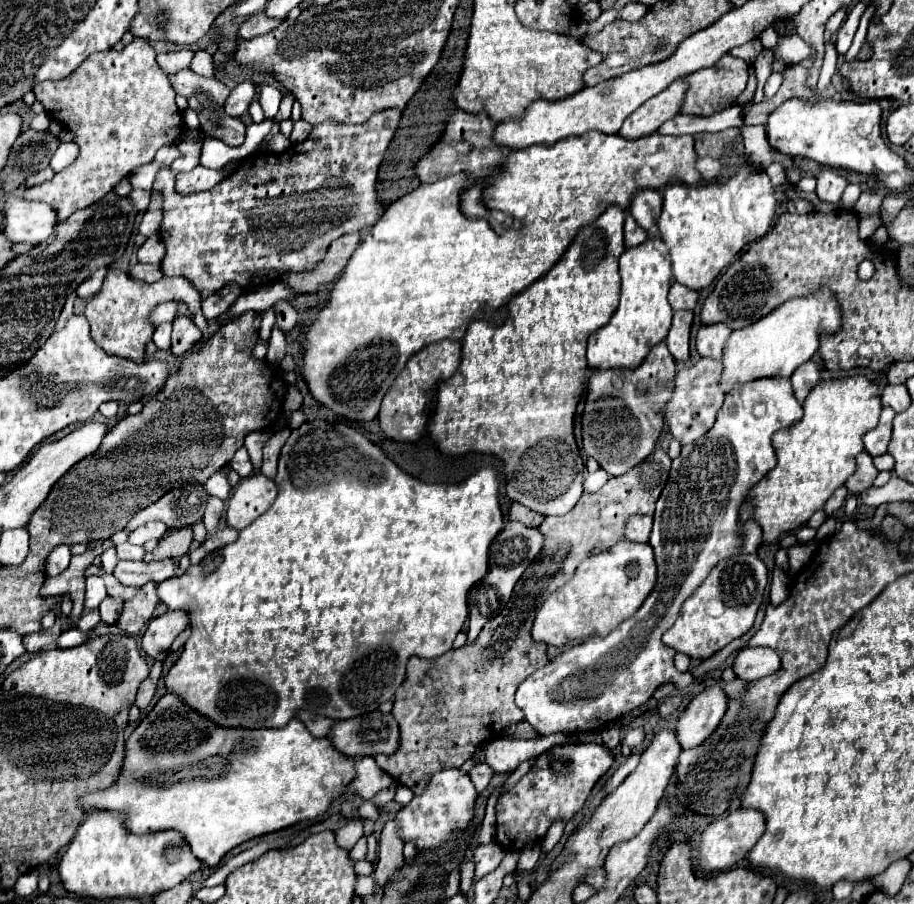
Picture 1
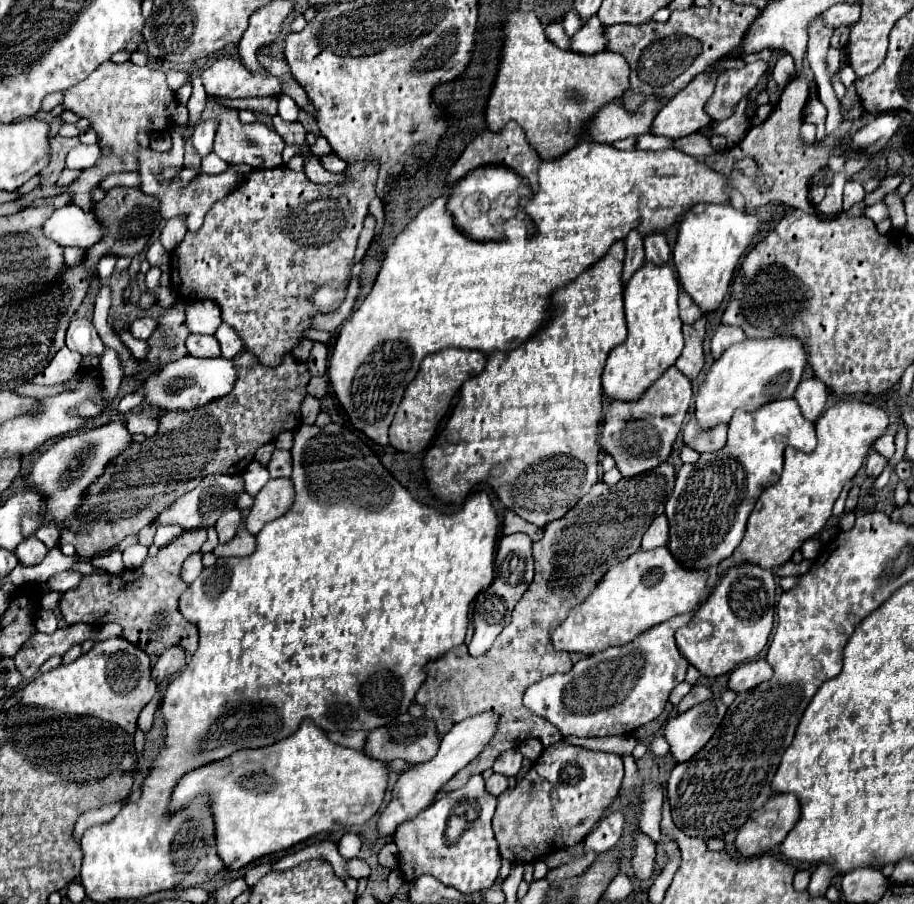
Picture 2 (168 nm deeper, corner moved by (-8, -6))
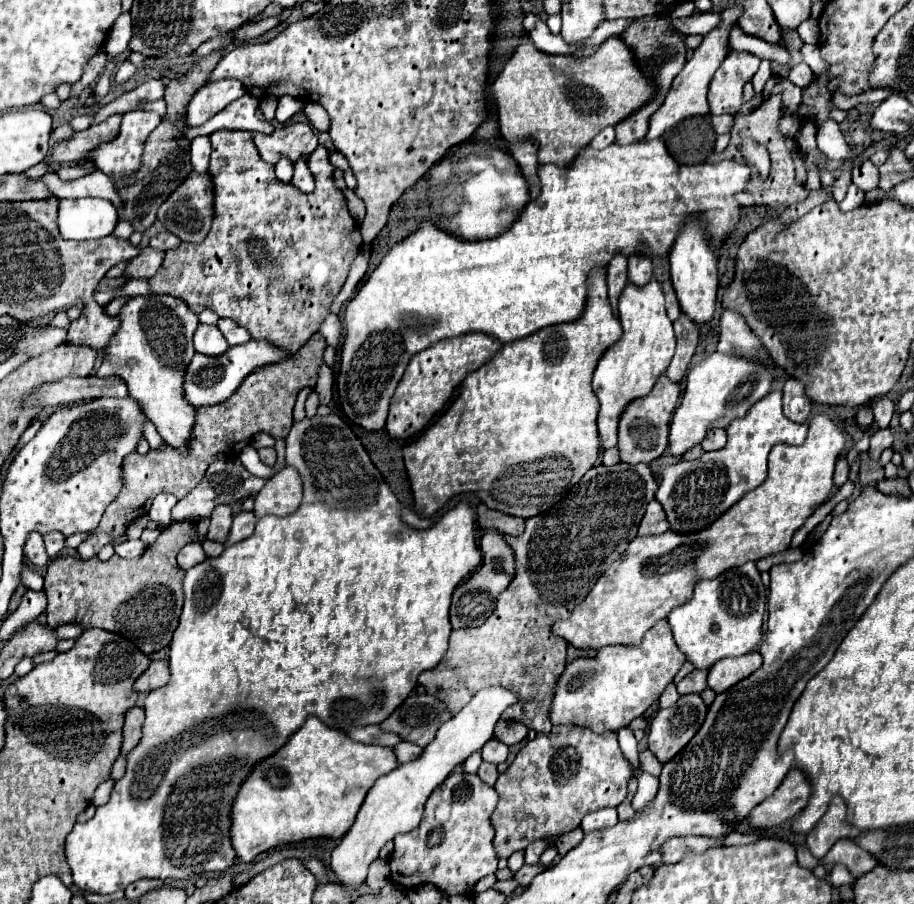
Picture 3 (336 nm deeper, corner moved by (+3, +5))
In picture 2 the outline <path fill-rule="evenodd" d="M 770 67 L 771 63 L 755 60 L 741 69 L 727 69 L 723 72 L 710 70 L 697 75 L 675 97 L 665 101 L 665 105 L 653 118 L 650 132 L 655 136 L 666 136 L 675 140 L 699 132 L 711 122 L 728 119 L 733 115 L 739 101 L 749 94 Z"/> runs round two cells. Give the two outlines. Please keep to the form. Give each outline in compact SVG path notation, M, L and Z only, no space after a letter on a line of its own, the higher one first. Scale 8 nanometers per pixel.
M755 60L741 69L718 72L713 94L704 106L706 115L711 117L712 122L724 121L731 117L739 101L749 94L759 79L768 73L770 67L771 63Z
M706 71L694 77L675 97L672 97L653 118L650 132L673 140L699 132L712 122L706 115L705 103L711 98L718 72Z

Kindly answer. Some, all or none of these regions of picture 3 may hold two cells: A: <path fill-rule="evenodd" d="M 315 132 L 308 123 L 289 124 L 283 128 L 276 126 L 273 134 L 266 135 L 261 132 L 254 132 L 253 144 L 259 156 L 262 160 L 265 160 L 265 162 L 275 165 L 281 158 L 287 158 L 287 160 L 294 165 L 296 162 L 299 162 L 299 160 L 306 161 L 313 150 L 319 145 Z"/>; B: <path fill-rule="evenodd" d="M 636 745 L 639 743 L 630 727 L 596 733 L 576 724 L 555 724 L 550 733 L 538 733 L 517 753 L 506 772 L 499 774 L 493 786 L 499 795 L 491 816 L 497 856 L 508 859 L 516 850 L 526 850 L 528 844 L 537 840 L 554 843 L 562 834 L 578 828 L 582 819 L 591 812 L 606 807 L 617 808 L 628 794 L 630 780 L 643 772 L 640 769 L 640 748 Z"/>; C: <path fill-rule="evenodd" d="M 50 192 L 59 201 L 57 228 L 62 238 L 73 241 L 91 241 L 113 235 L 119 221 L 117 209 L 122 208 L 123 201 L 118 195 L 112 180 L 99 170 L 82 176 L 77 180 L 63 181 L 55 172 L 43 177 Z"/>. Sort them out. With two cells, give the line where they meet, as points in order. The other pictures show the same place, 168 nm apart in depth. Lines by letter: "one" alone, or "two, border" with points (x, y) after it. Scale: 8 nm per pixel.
A: one
B: two, border (617, 731), (617, 742), (621, 752), (629, 761), (634, 776)
C: two, border (58, 200), (60, 198), (101, 196), (109, 199), (117, 208)

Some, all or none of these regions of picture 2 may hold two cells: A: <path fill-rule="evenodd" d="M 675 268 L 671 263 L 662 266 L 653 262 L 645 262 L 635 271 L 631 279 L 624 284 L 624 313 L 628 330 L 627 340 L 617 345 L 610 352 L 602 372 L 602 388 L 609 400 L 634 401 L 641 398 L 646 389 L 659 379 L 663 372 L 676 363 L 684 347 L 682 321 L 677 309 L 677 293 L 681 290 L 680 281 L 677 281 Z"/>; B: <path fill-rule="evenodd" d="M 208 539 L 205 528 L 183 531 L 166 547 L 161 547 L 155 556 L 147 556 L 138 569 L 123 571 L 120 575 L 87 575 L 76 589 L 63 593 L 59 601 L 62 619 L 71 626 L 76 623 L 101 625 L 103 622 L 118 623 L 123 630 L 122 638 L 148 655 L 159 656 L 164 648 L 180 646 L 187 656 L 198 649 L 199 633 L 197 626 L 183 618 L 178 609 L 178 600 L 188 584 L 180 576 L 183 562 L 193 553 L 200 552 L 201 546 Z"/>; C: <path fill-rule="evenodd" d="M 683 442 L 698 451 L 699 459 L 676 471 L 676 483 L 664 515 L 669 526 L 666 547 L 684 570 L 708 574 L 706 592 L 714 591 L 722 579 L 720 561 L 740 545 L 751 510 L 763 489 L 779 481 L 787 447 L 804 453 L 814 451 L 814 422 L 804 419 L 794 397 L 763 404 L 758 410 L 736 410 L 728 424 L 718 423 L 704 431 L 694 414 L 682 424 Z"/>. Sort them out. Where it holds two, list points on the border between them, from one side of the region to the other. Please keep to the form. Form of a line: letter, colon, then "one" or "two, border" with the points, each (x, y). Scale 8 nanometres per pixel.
A: one
B: one
C: two, border (728, 424), (727, 438), (723, 446), (716, 450), (703, 451), (700, 454)

